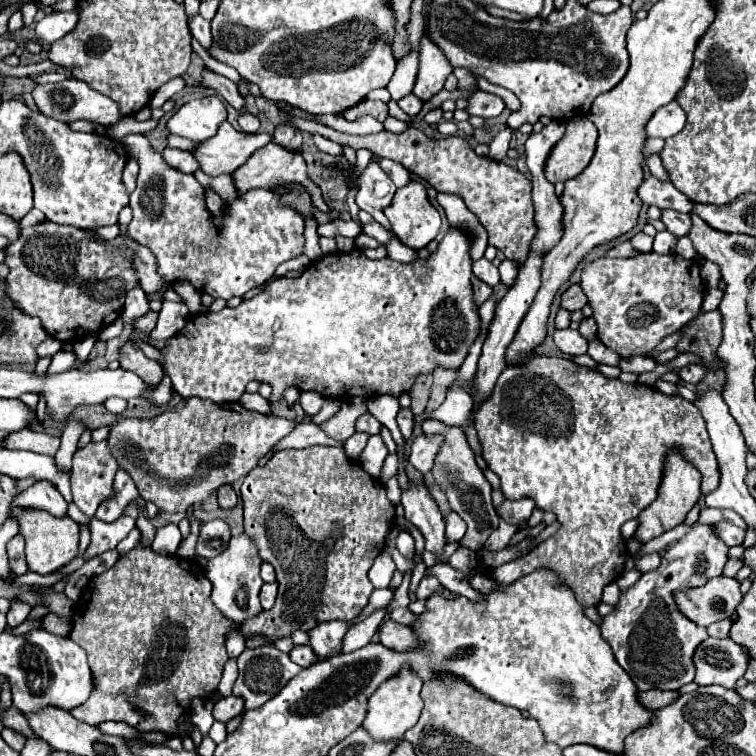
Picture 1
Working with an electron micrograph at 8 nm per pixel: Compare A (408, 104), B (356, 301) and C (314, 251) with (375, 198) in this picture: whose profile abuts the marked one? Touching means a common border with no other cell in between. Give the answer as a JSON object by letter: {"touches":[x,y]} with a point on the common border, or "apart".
{"A":"apart","B":"apart","C":"apart"}

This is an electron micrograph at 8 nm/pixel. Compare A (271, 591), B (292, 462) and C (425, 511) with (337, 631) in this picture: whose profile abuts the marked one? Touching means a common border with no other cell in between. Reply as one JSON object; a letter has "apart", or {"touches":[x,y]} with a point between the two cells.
{"A":"apart","B":{"touches":[326,622]},"C":"apart"}

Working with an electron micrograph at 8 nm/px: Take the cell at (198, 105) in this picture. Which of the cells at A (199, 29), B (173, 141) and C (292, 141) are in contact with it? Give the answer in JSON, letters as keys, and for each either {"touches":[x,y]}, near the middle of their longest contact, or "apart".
{"A":"apart","B":{"touches":[186,137]},"C":"apart"}

